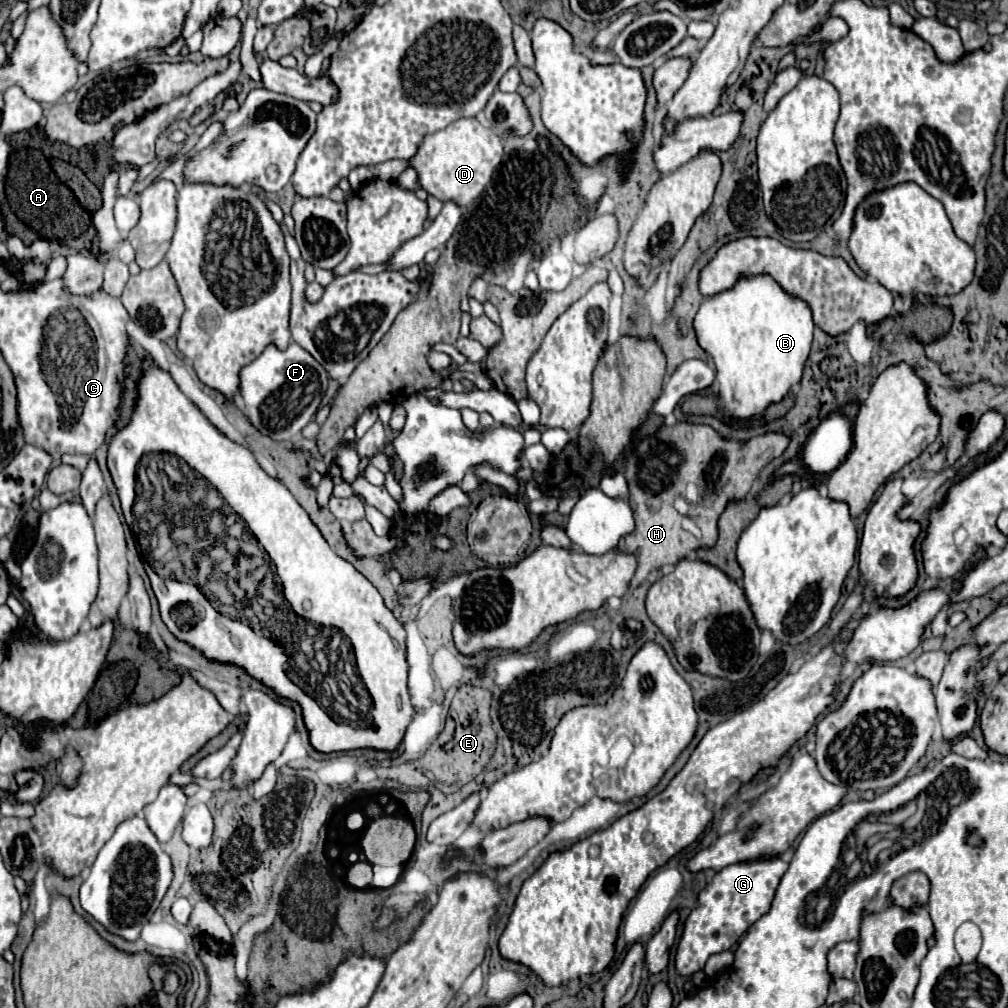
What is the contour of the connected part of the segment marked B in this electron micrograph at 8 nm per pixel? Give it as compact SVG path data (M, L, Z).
M762 274L762 276L742 278L736 282L732 290L720 292L712 298L704 298L694 318L694 328L696 328L700 346L714 360L718 396L720 396L724 416L734 420L756 420L764 414L764 410L770 404L780 402L790 392L790 388L802 380L804 364L812 344L814 322L806 302L786 294L776 284L776 280Z

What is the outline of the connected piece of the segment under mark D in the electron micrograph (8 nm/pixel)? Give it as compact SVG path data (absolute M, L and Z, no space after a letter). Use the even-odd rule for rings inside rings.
M460 118L448 128L436 134L424 136L416 156L412 156L412 168L418 174L418 184L440 202L456 202L464 208L472 204L484 186L490 182L496 166L502 160L502 142L494 130L480 118Z

